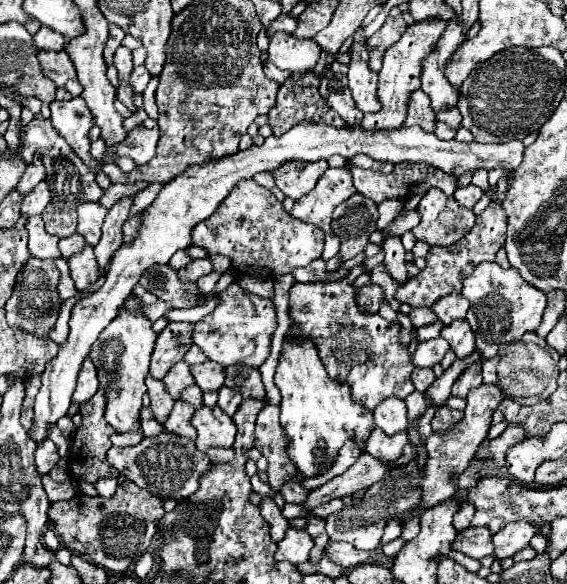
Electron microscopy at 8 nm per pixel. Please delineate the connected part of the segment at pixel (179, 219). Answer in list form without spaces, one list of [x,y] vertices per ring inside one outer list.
[[[304,122],[296,128],[288,130],[286,136],[270,136],[264,140],[262,146],[250,146],[248,150],[240,150],[232,156],[224,156],[224,160],[212,160],[208,164],[194,164],[188,166],[180,176],[166,182],[154,202],[146,208],[144,220],[140,224],[140,230],[136,238],[128,244],[122,244],[116,254],[112,256],[110,270],[106,274],[106,282],[102,288],[88,298],[82,298],[74,304],[72,316],[70,316],[70,332],[64,344],[60,344],[58,354],[46,364],[46,370],[42,372],[42,386],[34,402],[34,424],[28,432],[30,440],[36,444],[42,444],[48,438],[50,426],[54,426],[62,416],[68,414],[72,392],[76,388],[76,378],[80,372],[80,366],[84,358],[90,352],[90,346],[96,342],[98,334],[108,326],[110,320],[114,320],[118,308],[122,302],[132,294],[134,286],[138,284],[144,270],[148,270],[154,264],[166,264],[174,252],[184,250],[190,246],[190,232],[192,226],[206,220],[218,204],[230,194],[230,190],[240,182],[248,180],[258,172],[264,170],[276,170],[280,164],[288,160],[322,160],[334,154],[340,154],[344,158],[352,158],[356,154],[366,154],[380,162],[426,162],[434,168],[440,168],[444,172],[450,172],[454,176],[462,176],[466,170],[492,170],[496,166],[502,166],[506,170],[516,170],[522,162],[524,144],[520,140],[512,140],[506,144],[480,144],[480,142],[456,142],[456,140],[440,140],[436,134],[424,132],[420,126],[398,126],[398,128],[382,128],[382,130],[364,130],[358,126],[344,126],[344,128],[332,128],[324,124],[312,124]]]

